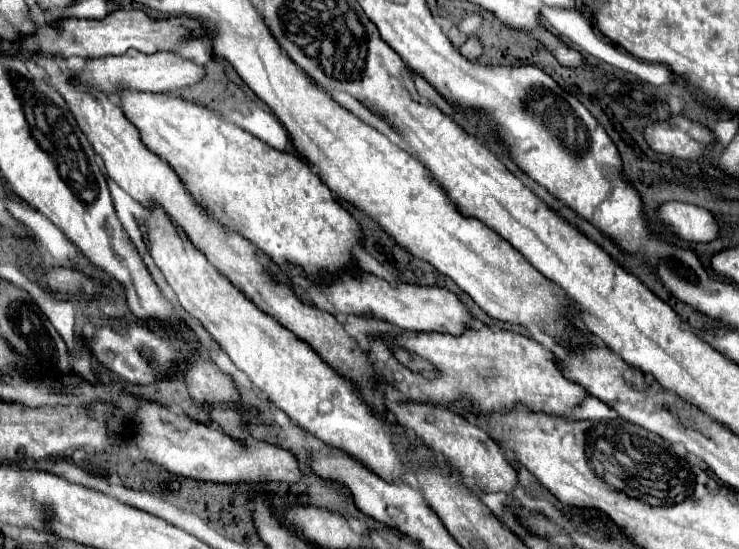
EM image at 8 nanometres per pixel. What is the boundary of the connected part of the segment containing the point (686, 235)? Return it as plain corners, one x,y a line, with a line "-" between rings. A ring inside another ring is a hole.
666,202
658,210
658,218
686,242
710,242
718,236
714,214
694,204

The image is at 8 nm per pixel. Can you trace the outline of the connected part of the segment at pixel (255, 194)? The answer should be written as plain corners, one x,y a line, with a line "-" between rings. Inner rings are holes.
124,90
122,94
120,94
120,98
122,98
122,110
124,110
124,114
126,114
126,118
140,130
140,136
142,136
142,142
152,150
152,152
156,152
160,158
164,158
164,160
168,160
170,162
170,166
180,174
180,178
182,178
182,182
186,184
186,188
190,190
190,194
198,200
198,204
200,206
206,206
206,210
208,210
208,214
214,218
214,220
220,220
218,218
218,214
220,212
224,212
226,216
228,216
228,224
224,224
226,226
226,230
230,230
230,232
238,232
238,234
242,234
244,238
248,238
250,242
254,242
262,252
266,252
278,266
286,266
286,262
294,262
294,264
298,264
298,266
302,266
304,268
304,272
308,274
308,276
312,276
312,280
316,280
318,278
318,270
340,270
340,268
358,268
352,264
352,258
350,258
350,250
352,250
352,244
356,244
358,240
360,240
360,226
358,226
358,222
334,200
334,196
332,196
332,192
328,190
328,186
326,184
322,184
322,180
310,170
310,166
304,162
304,160
300,160
298,156
294,156
294,154
288,154
288,152
280,152
280,150
274,150
272,146
268,146
266,142
262,142
260,138
256,138
256,136
252,136
250,132
246,132
246,130
242,130
242,128
238,128
236,124
230,124
230,122
224,122
222,118
218,118
216,114
212,114
210,110
206,110
206,108
202,108
202,106
198,106
198,104
192,104
192,102
188,102
188,100
184,100
184,98
180,98
180,96
168,96
168,94
152,94
152,92
134,92
134,90

